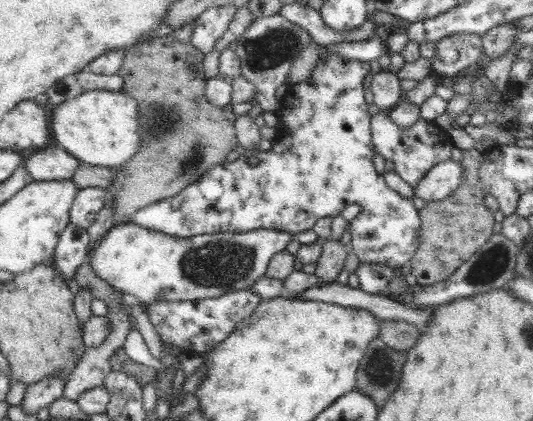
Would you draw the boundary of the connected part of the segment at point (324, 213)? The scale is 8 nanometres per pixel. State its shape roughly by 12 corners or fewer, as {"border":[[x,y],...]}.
{"border":[[323,55],[284,126],[131,224],[294,235],[347,205],[360,263],[401,269],[421,219],[374,168],[369,62]]}

